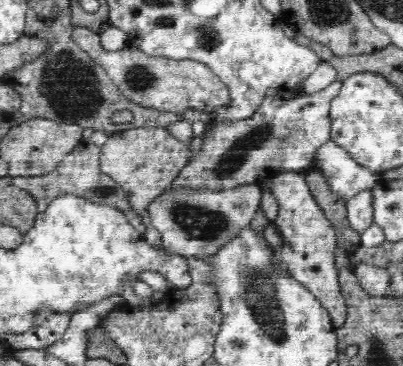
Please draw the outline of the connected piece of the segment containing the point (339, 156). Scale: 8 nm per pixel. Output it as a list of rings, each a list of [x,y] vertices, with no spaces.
[[[332,141],[315,154],[313,165],[309,167],[323,172],[323,179],[327,179],[331,191],[345,203],[355,194],[372,190],[382,180],[380,174],[355,162],[347,150]]]

